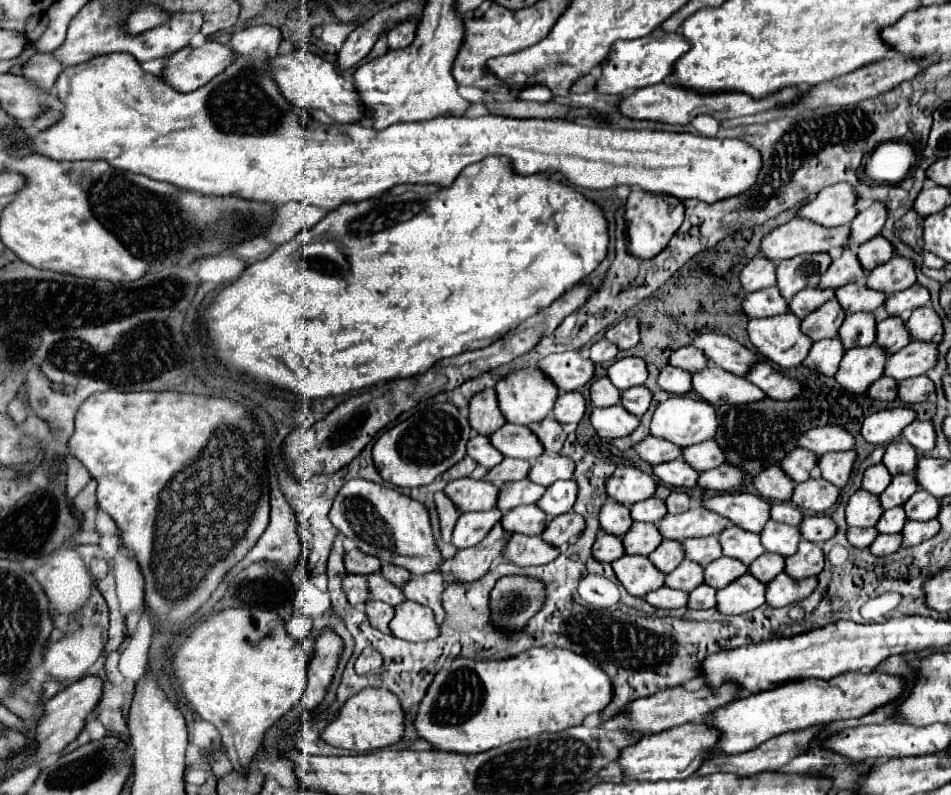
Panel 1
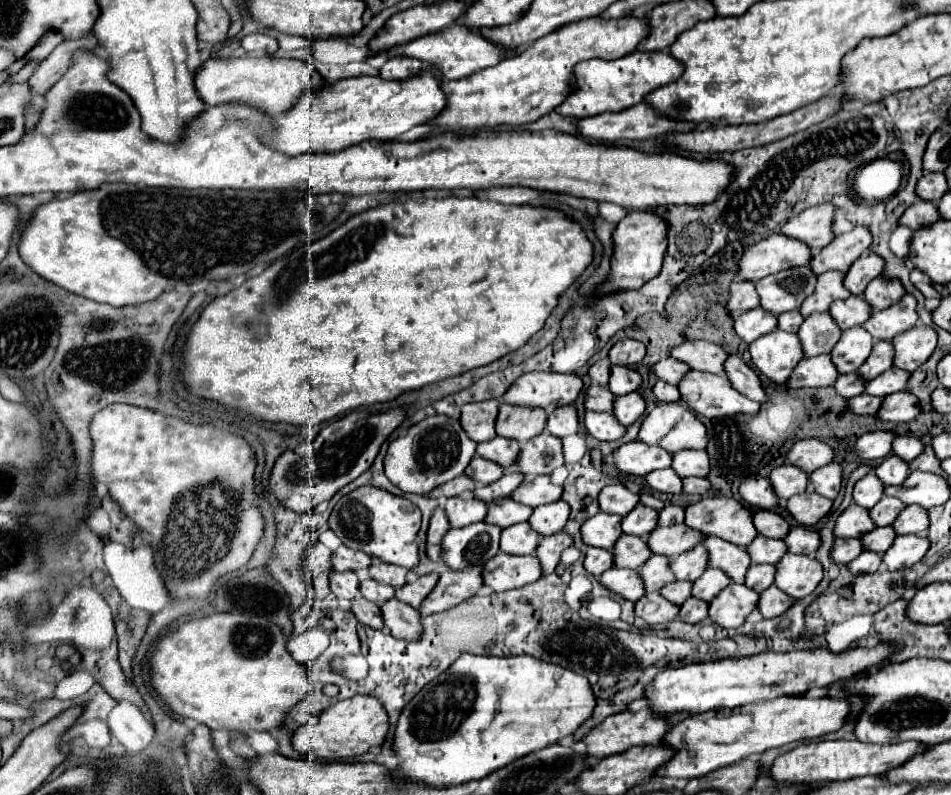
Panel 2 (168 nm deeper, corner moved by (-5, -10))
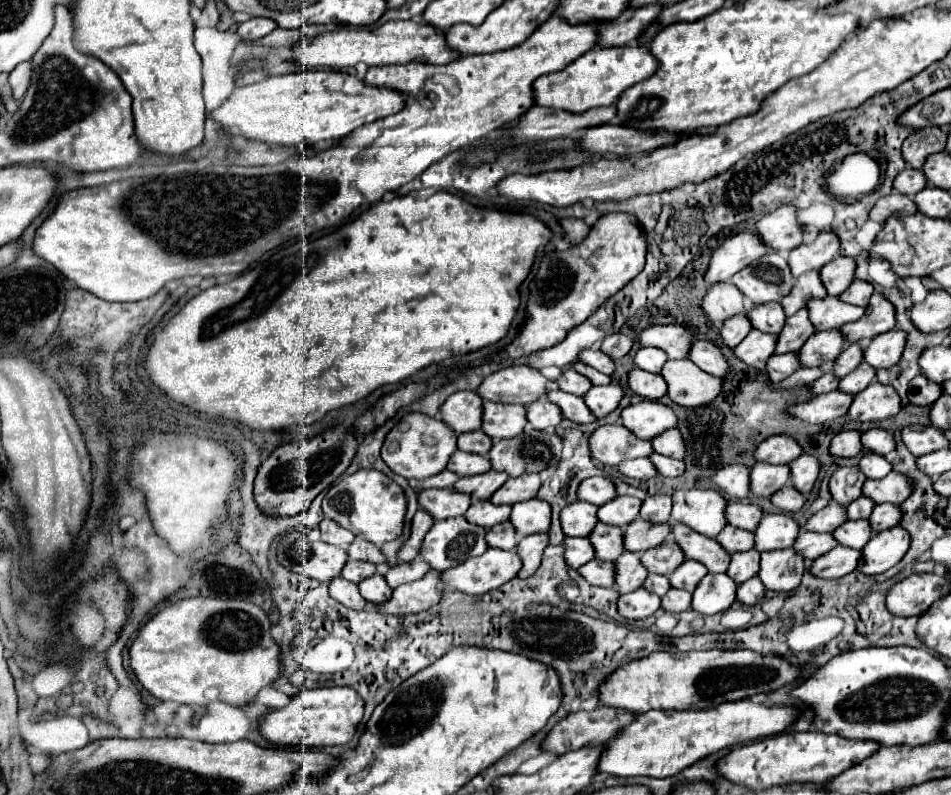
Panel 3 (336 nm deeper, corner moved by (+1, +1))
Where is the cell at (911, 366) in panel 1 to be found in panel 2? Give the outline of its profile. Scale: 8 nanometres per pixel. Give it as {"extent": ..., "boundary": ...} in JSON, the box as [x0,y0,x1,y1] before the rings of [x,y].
{"extent":[863,367,909,397],"boundary":[[[893,367],[889,371],[881,373],[879,377],[867,381],[863,393],[875,395],[875,397],[885,397],[885,395],[891,395],[895,391],[903,391],[907,385],[907,379],[909,379],[907,371],[895,371],[895,367]]]}

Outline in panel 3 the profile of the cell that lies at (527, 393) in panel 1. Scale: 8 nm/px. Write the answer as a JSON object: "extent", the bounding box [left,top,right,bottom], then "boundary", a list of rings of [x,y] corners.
{"extent":[481,402,525,438],"boundary":[[[485,402],[483,404],[483,426],[481,430],[491,438],[511,438],[523,432],[525,420],[525,406],[523,404],[497,404]]]}

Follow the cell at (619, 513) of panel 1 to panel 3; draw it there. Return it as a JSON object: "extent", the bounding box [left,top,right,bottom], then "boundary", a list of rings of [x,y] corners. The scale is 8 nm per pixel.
{"extent":[561,502,597,536],"boundary":[[[573,502],[561,510],[561,528],[565,536],[589,536],[597,524],[597,506],[589,502]]]}

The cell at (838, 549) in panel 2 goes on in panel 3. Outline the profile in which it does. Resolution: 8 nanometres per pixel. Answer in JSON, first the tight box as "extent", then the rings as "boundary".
{"extent":[793,530,837,560],"boundary":[[[805,530],[799,532],[799,538],[793,544],[793,548],[807,560],[815,560],[817,556],[823,556],[835,546],[837,542],[833,540],[833,534],[819,534],[819,532],[805,532]]]}

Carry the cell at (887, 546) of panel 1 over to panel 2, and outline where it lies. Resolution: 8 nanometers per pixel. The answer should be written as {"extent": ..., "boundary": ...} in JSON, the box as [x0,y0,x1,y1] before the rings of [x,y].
{"extent":[847,551,881,575],"boundary":[[[863,551],[859,557],[855,557],[851,563],[847,563],[849,573],[859,575],[859,573],[875,573],[881,567],[881,555],[875,555],[873,551]]]}

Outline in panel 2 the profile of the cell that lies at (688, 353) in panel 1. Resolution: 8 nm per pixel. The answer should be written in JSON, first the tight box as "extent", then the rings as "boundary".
{"extent":[653,357,689,385],"boundary":[[[665,357],[665,359],[659,359],[659,363],[653,365],[653,371],[661,381],[665,381],[669,385],[677,385],[679,379],[683,377],[683,371],[689,371],[689,367],[685,363],[679,363],[677,359]]]}

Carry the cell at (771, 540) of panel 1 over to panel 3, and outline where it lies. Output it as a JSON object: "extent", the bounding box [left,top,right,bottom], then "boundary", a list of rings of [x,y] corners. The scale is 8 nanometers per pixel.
{"extent":[717,526,753,554],"boundary":[[[725,526],[717,536],[717,540],[729,554],[753,550],[753,532],[745,532],[733,526]]]}

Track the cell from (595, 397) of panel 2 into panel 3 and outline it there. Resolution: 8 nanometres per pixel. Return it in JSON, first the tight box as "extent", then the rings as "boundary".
{"extent":[555,368,593,396],"boundary":[[[573,368],[565,370],[555,382],[557,382],[557,386],[559,386],[563,392],[577,390],[577,392],[573,392],[575,396],[585,396],[585,392],[589,392],[589,388],[593,386],[593,384],[589,384],[589,380],[585,380],[585,376],[581,376],[579,372],[575,372]]]}

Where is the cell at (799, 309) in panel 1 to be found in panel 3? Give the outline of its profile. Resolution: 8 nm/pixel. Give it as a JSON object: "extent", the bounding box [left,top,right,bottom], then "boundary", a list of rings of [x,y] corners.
{"extent":[749,302,785,334],"boundary":[[[769,302],[769,304],[757,304],[749,314],[749,320],[753,328],[759,328],[761,332],[773,332],[779,334],[781,328],[785,326],[785,310],[781,308],[779,302]]]}

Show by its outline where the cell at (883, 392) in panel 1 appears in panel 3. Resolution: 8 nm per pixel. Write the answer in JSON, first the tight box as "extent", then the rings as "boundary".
{"extent":[789,390,853,424],"boundary":[[[833,390],[833,392],[827,392],[827,394],[815,396],[813,400],[805,402],[805,404],[791,406],[789,412],[803,422],[823,424],[823,422],[831,422],[831,420],[847,414],[851,402],[853,402],[853,394]]]}

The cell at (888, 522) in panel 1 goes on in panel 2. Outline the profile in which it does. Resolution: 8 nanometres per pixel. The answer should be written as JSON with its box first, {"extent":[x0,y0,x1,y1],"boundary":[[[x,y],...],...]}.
{"extent":[861,527,895,553],"boundary":[[[875,527],[873,531],[869,531],[867,535],[861,537],[861,543],[863,543],[865,551],[885,553],[891,547],[893,539],[895,539],[893,527]]]}

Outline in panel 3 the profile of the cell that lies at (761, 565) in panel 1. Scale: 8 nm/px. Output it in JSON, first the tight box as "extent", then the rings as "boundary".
{"extent":[727,550,761,582],"boundary":[[[747,550],[747,552],[737,552],[731,556],[731,564],[727,574],[737,582],[745,582],[753,576],[757,576],[757,568],[761,568],[759,564],[759,552],[757,550]]]}

